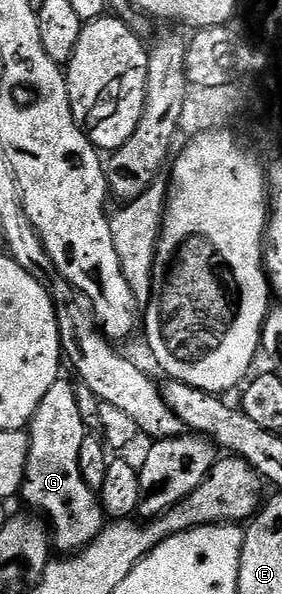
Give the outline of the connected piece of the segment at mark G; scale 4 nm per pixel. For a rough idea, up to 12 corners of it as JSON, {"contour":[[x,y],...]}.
{"contour":[[67,379],[30,426],[19,496],[64,555],[106,524],[78,454],[88,433]]}

